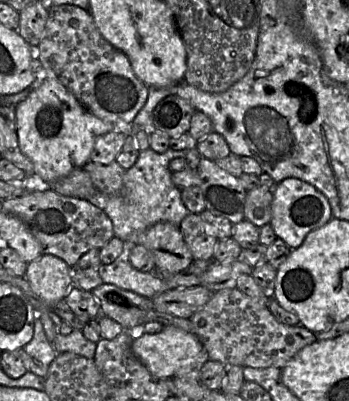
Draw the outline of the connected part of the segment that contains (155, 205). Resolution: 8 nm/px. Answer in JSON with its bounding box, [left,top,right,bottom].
[88,135,197,241]

